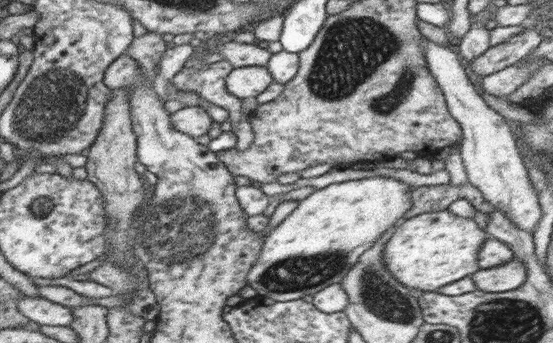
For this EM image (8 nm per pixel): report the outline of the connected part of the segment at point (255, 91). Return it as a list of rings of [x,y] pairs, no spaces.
[[[266,66],[234,68],[225,79],[228,93],[240,100],[258,97],[272,82],[272,76]]]

